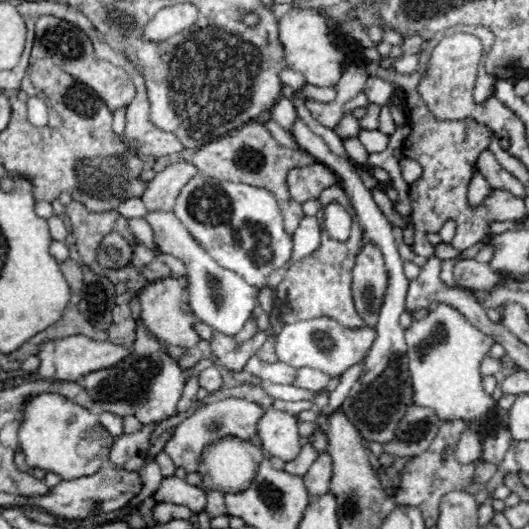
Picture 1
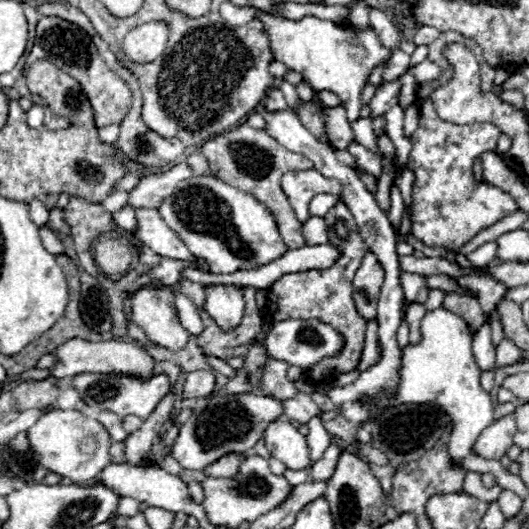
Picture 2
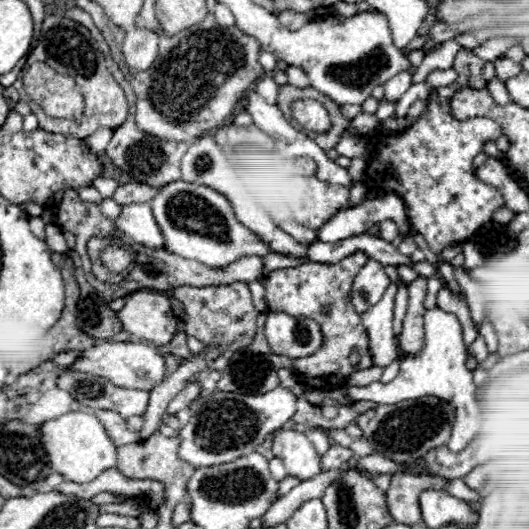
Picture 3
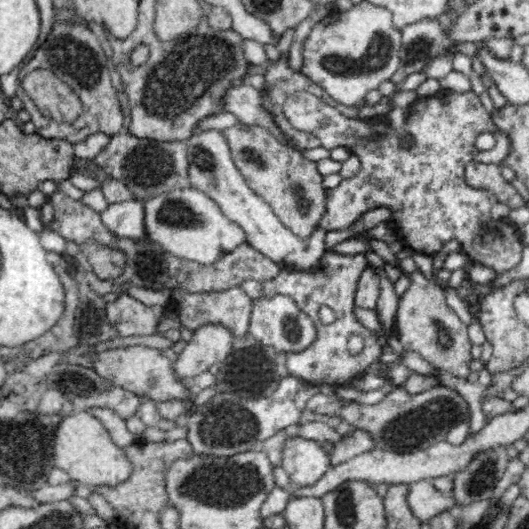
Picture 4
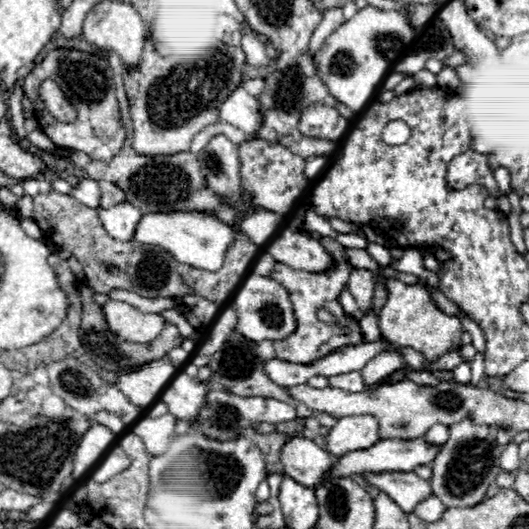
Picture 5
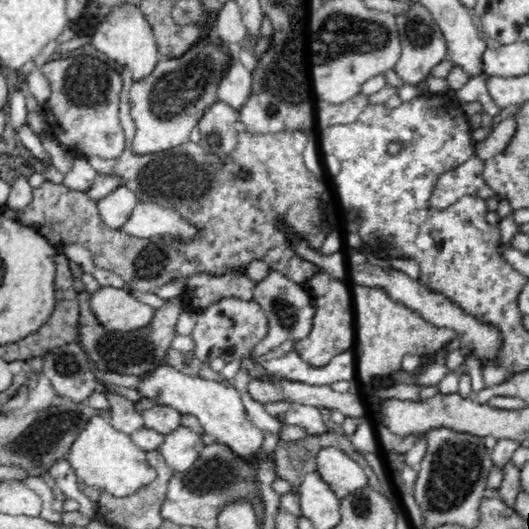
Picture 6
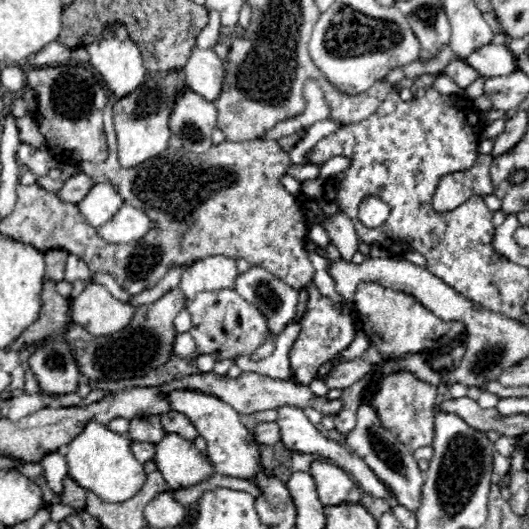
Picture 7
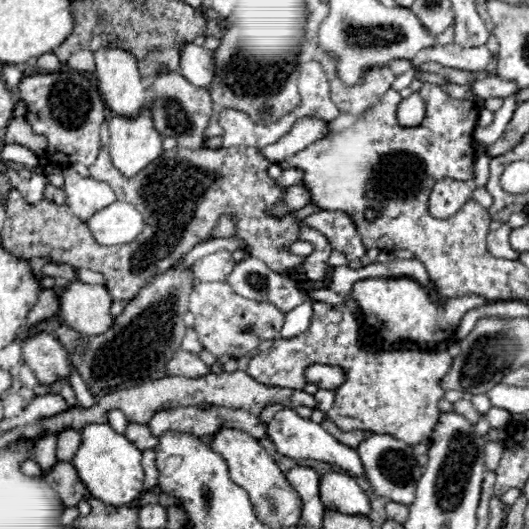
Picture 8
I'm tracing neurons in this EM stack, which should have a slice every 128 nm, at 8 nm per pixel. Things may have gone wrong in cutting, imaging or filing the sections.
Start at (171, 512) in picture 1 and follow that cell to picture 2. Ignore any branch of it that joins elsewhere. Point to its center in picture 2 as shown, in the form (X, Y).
(159, 521)

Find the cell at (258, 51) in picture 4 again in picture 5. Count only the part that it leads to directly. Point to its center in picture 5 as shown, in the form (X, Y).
(255, 53)

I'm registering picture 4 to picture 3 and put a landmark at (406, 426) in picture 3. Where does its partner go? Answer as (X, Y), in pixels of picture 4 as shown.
(406, 426)

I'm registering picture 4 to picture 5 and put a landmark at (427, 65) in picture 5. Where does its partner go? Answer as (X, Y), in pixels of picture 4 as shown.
(436, 73)

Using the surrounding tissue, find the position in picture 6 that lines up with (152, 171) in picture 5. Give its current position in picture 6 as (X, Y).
(156, 160)

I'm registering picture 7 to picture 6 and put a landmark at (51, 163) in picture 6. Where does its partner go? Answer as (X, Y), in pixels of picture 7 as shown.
(43, 165)

